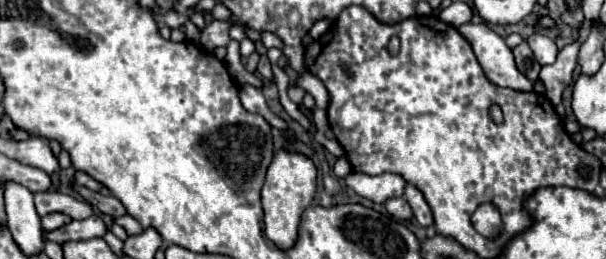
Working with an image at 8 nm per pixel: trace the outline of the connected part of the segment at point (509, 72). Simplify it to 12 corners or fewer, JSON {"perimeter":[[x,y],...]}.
{"perimeter":[[486,23],[458,31],[494,85],[530,91],[512,49]]}

